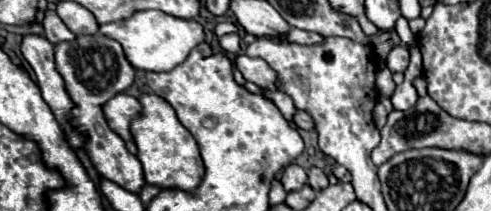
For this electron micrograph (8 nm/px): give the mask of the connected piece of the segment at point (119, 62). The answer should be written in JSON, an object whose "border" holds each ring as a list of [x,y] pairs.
{"border":[[[100,32],[78,34],[74,40],[58,42],[54,46],[54,62],[58,74],[64,80],[64,90],[72,102],[66,112],[66,120],[70,128],[84,138],[84,152],[88,154],[90,162],[106,180],[112,180],[128,192],[138,194],[144,186],[142,166],[136,156],[124,148],[124,140],[110,128],[104,114],[104,104],[134,82],[134,68],[126,60],[122,46]]]}

